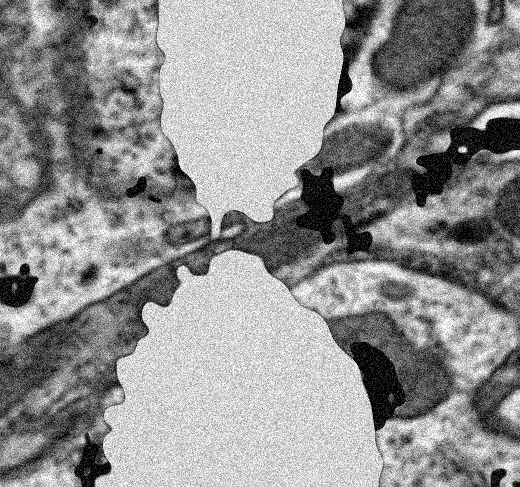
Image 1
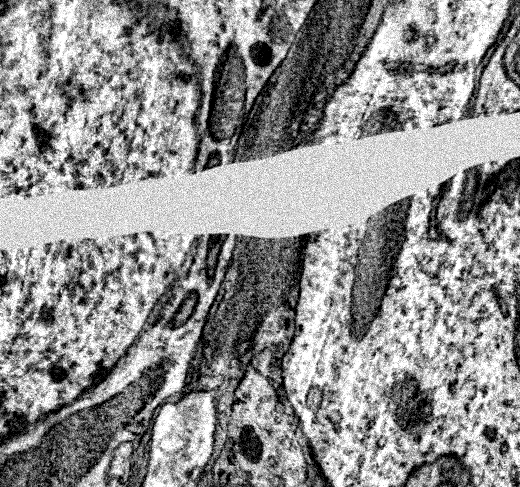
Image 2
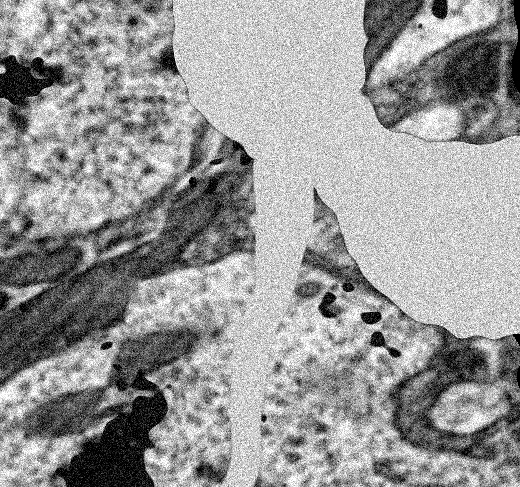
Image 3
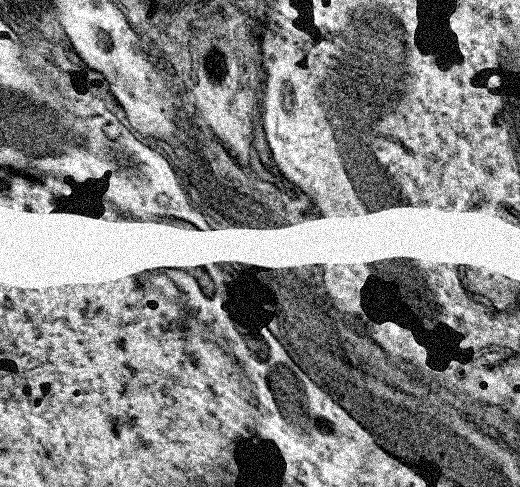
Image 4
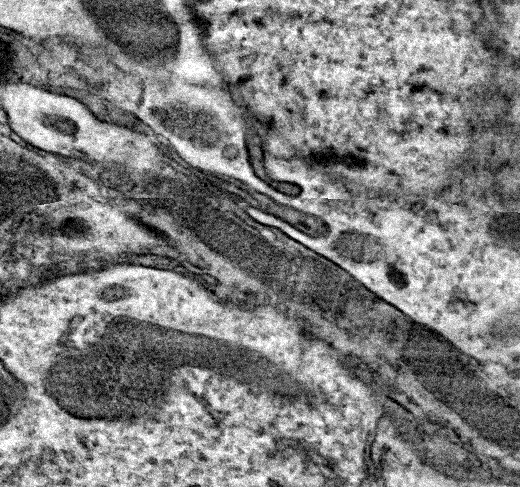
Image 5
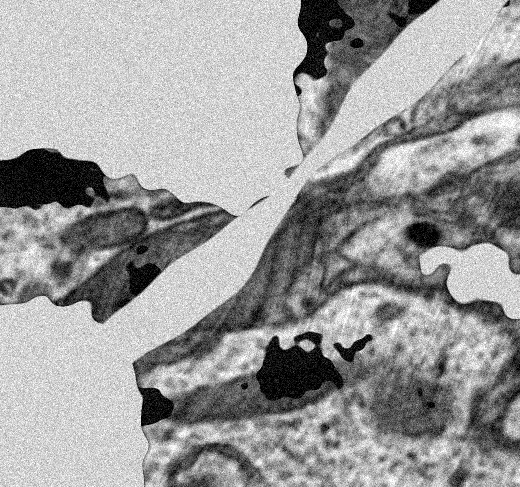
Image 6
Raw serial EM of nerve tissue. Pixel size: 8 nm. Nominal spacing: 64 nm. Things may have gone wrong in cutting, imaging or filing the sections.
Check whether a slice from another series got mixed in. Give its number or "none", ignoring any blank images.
none

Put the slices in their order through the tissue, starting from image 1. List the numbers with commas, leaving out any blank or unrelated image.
1, 5, 4, 6, 2, 3

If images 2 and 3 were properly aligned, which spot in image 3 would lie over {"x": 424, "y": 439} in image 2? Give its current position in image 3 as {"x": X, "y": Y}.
{"x": 374, "y": 398}

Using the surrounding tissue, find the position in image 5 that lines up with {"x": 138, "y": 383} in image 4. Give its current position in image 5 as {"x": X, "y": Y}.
{"x": 375, "y": 103}

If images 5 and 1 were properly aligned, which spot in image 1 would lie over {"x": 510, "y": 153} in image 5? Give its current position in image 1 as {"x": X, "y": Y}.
{"x": 30, "y": 144}

